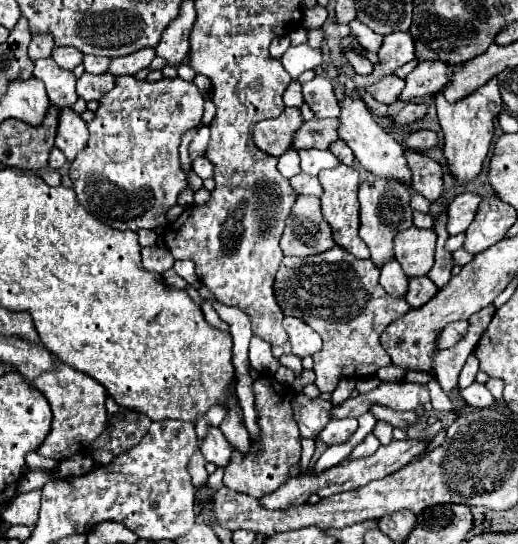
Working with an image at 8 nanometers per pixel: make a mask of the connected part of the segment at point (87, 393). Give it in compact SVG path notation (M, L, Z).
M59 362L51 372L45 372L37 380L33 380L31 386L35 386L39 392L43 392L43 396L49 400L51 410L53 410L51 430L49 430L47 438L43 440L43 444L39 446L37 454L41 454L45 458L61 460L75 450L89 448L91 442L107 428L107 412L105 412L107 392L91 376Z

